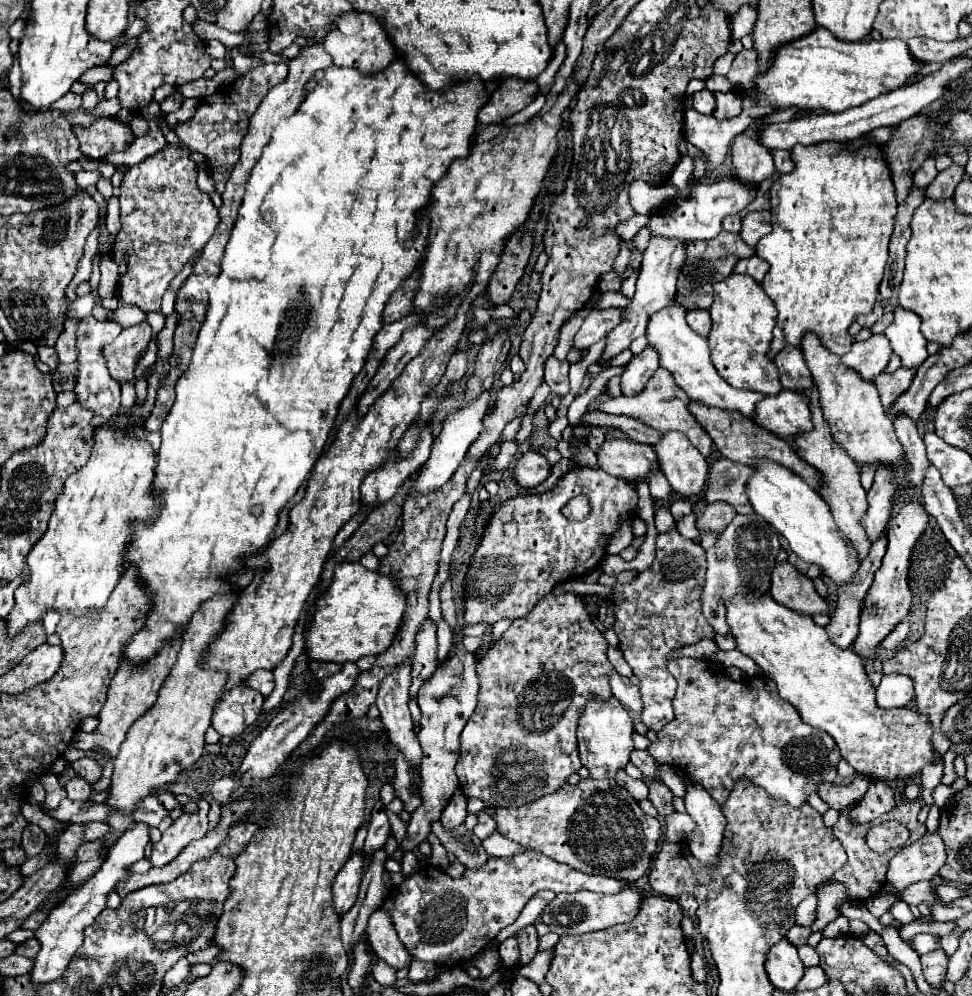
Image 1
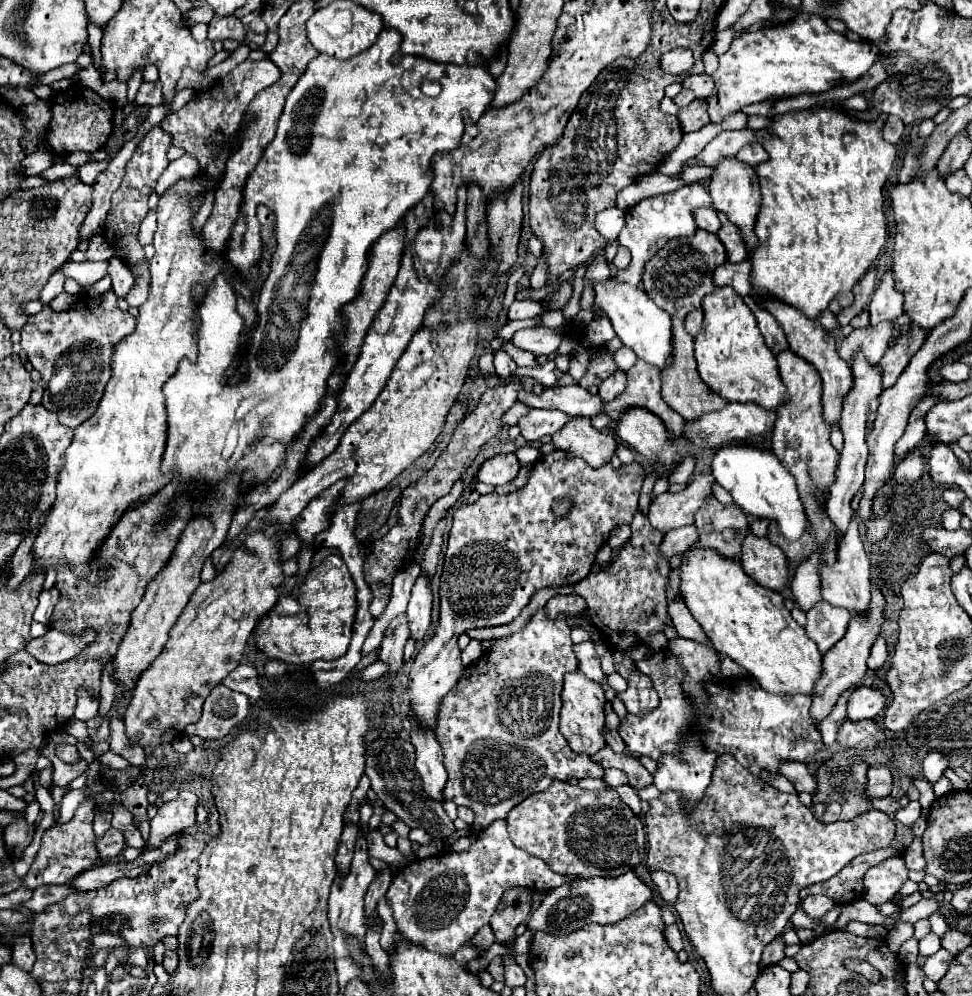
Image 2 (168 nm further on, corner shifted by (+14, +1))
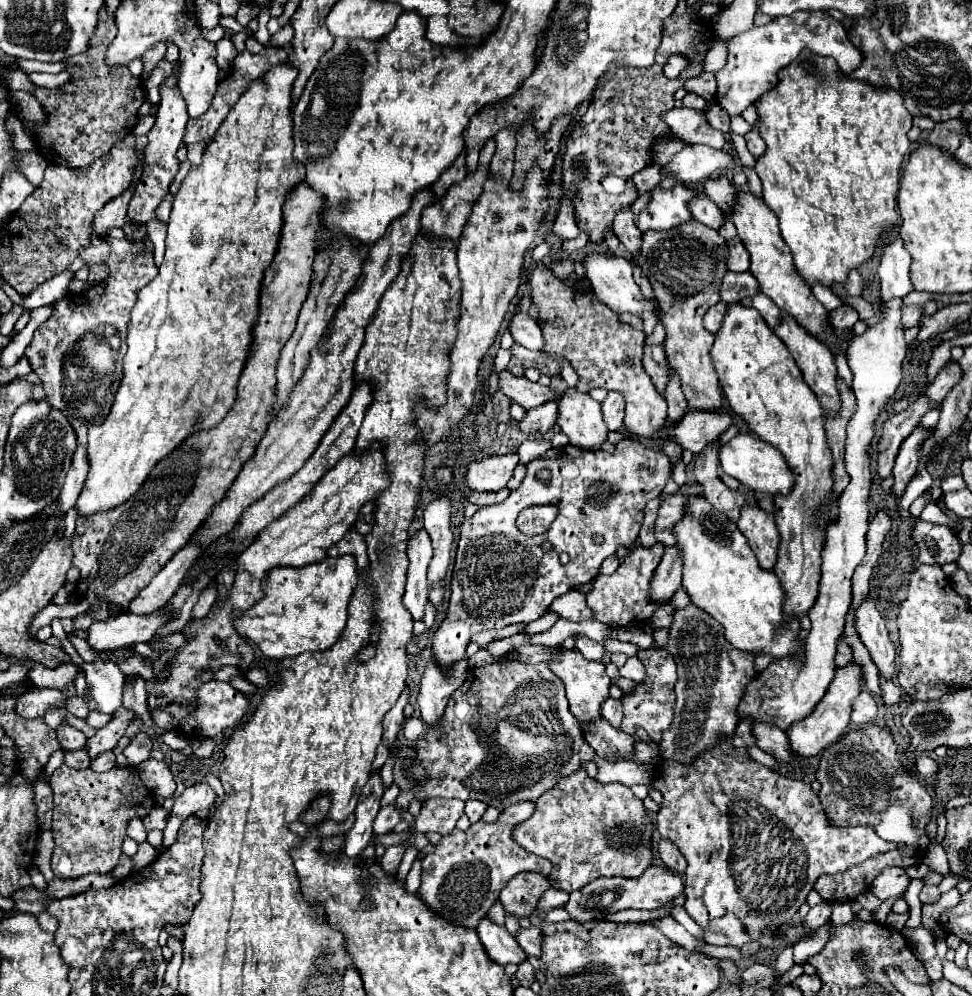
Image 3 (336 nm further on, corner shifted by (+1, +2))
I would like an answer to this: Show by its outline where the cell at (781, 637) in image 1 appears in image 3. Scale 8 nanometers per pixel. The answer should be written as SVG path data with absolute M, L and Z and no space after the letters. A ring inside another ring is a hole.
M690 495L684 517L672 529L684 559L682 587L692 603L710 613L726 629L726 639L740 651L768 653L776 659L792 657L802 651L798 641L800 621L782 621L782 585L772 571L762 571L748 539L734 521L718 513L706 497Z

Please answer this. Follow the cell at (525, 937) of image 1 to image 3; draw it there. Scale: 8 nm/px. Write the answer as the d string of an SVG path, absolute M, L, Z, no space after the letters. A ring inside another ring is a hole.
M534 871L518 873L500 891L500 901L506 913L512 913L518 919L522 919L534 911L538 899L548 887L550 887L550 881L540 873L534 873Z

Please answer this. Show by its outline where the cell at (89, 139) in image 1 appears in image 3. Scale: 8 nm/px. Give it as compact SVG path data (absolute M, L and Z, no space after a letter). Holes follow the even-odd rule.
M104 3L98 13L98 25L88 41L86 53L64 59L70 81L58 89L36 87L34 97L44 107L46 123L36 125L34 141L38 151L50 165L86 167L94 159L106 155L116 141L132 133L138 121L138 107L146 99L146 91L142 87L142 81L132 77L128 67L110 69L104 63L106 49L116 33L116 23L108 15Z

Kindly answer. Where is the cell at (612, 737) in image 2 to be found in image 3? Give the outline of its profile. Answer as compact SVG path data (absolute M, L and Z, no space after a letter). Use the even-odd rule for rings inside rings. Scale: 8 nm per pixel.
M610 699L602 703L602 715L614 725L614 727L620 727L622 723L622 703L618 699Z

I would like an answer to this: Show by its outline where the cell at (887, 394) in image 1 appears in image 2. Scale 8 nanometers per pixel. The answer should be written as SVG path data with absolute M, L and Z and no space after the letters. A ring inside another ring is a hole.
M913 326L913 330L905 336L901 336L887 352L885 358L881 358L879 366L881 366L881 378L883 378L883 388L889 388L895 384L895 380L901 376L901 372L907 368L911 356L921 348L923 340L927 334L921 334L921 330L917 330L917 326Z

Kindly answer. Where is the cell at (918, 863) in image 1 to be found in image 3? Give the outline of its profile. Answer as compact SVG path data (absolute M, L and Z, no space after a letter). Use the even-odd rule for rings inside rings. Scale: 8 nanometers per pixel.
M886 867L870 885L870 891L880 899L890 899L890 897L898 897L906 891L910 879L906 875L904 869L900 867Z

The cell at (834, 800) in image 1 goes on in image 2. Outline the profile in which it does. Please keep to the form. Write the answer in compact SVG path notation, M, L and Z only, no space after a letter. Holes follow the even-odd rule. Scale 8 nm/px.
M785 762L785 766L781 766L781 774L795 784L797 792L809 792L811 796L817 792L817 780L801 762Z

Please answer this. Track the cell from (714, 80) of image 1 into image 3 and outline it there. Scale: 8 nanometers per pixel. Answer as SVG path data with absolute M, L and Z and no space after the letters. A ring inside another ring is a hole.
M700 73L698 77L692 77L684 83L684 89L688 93L696 93L700 97L704 97L706 101L714 99L716 93L716 81L714 81L714 73Z

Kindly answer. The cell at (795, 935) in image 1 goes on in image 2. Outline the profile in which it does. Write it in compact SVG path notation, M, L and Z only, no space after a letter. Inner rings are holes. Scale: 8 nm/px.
M777 936L773 942L769 942L763 950L763 960L761 960L761 968L779 962L785 956L785 942L783 936Z

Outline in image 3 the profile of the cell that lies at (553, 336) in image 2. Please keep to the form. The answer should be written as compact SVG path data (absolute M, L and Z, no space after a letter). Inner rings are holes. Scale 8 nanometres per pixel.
M530 297L520 299L520 311L510 319L508 331L512 333L514 341L526 349L542 349L542 329L538 329L538 323L528 315L530 309Z

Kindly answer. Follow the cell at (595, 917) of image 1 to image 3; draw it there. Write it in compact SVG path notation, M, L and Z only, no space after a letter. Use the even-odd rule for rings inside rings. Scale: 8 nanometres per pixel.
M654 865L646 869L642 877L636 877L636 879L624 879L624 877L606 879L604 877L598 881L590 881L590 885L570 893L570 901L564 909L570 913L574 921L584 923L590 919L600 919L602 915L608 915L608 913L616 913L620 909L658 909L670 903L672 899L676 899L682 891L684 891L684 883L676 873L672 873L666 867Z

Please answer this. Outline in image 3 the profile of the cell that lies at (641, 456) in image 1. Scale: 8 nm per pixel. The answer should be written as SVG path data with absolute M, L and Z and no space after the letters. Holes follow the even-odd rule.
M566 389L558 401L556 423L568 435L570 443L580 449L596 451L608 435L606 423L602 421L600 403L588 393L580 393L576 389Z

